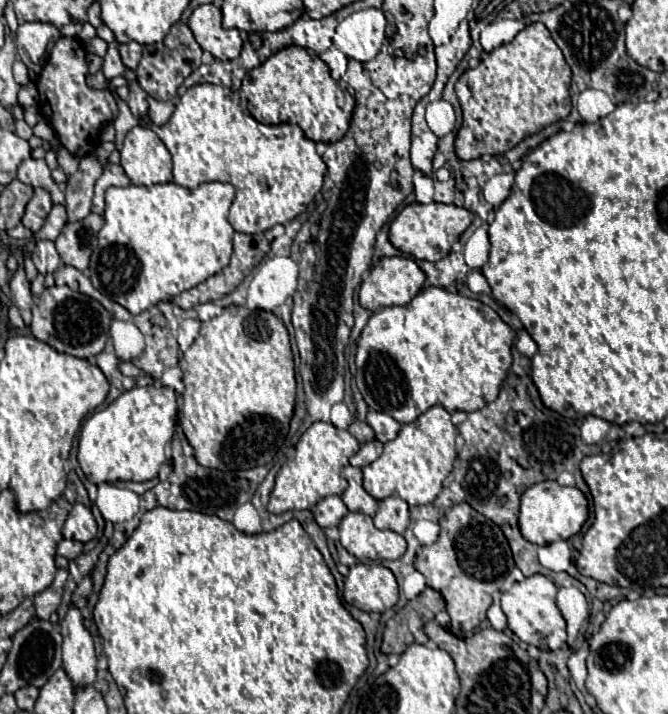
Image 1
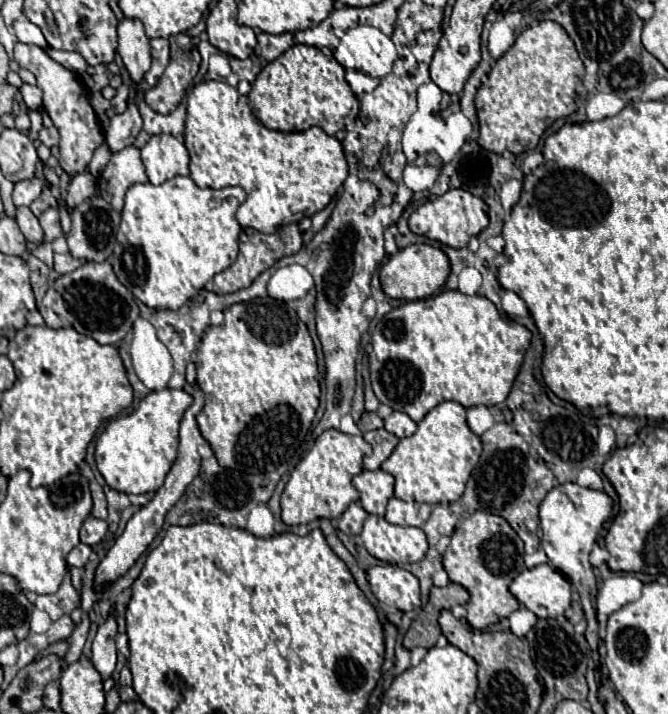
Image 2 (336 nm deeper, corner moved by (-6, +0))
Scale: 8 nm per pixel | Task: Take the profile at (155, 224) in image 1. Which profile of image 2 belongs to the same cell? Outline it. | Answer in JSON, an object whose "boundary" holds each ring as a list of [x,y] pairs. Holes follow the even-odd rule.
{"boundary":[[[175,176],[175,178],[167,180],[167,182],[163,182],[161,186],[153,186],[153,184],[149,184],[149,182],[147,182],[147,184],[133,184],[133,186],[127,190],[127,194],[125,194],[125,206],[123,206],[123,210],[121,210],[121,226],[119,226],[119,232],[117,232],[117,244],[115,244],[115,250],[113,250],[111,258],[109,258],[117,280],[119,280],[137,300],[141,300],[141,302],[143,302],[145,306],[149,306],[149,308],[167,308],[167,310],[177,310],[177,308],[181,308],[189,298],[193,298],[201,288],[205,288],[205,284],[207,284],[209,280],[213,280],[215,274],[227,270],[227,268],[235,262],[235,256],[237,256],[237,252],[239,252],[237,240],[239,240],[239,234],[241,234],[241,226],[239,226],[239,222],[235,220],[235,212],[237,212],[237,208],[239,208],[243,202],[245,202],[245,192],[243,192],[243,188],[239,188],[239,186],[227,186],[227,188],[221,188],[221,190],[211,190],[211,188],[201,190],[201,188],[197,188],[197,184],[195,184],[191,178],[185,178],[185,176]]]}

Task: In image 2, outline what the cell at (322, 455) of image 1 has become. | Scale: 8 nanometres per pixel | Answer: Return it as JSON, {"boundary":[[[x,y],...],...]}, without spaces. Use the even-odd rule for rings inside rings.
{"boundary":[[[325,430],[315,440],[309,454],[291,472],[281,496],[281,520],[285,524],[309,524],[317,518],[339,518],[351,502],[359,500],[359,492],[351,484],[351,478],[363,470],[365,454],[371,454],[371,446],[363,440],[363,436]]]}

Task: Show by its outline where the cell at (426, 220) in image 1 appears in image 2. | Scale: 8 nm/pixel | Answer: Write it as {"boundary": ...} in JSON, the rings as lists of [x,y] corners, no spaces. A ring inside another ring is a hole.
{"boundary":[[[447,190],[443,196],[427,200],[409,216],[409,228],[413,234],[425,236],[429,240],[437,240],[451,248],[465,248],[471,236],[477,236],[487,224],[489,218],[488,207],[477,196],[467,190]]]}

